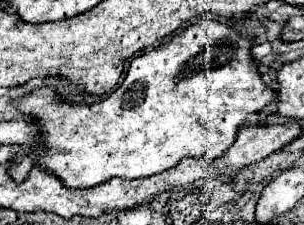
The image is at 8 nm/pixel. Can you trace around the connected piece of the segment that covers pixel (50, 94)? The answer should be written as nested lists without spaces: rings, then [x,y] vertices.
[[[202,17],[170,43],[156,51],[142,53],[132,59],[130,71],[122,85],[98,103],[68,103],[58,97],[56,87],[40,87],[22,97],[18,109],[32,115],[42,125],[46,155],[42,157],[48,171],[58,175],[70,189],[86,189],[100,185],[112,177],[140,179],[172,169],[186,157],[202,157],[212,161],[222,157],[236,141],[238,129],[250,113],[262,111],[274,101],[274,89],[262,81],[258,61],[252,57],[254,39],[242,35],[232,23],[220,23],[214,17]]]

